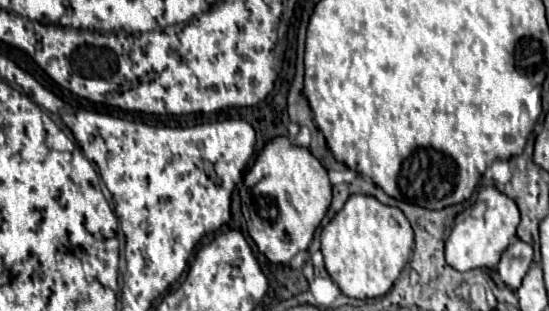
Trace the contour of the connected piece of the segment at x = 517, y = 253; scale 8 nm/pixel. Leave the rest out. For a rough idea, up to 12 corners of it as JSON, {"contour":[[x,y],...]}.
{"contour":[[514,240],[498,264],[500,280],[518,290],[532,264],[532,246]]}

